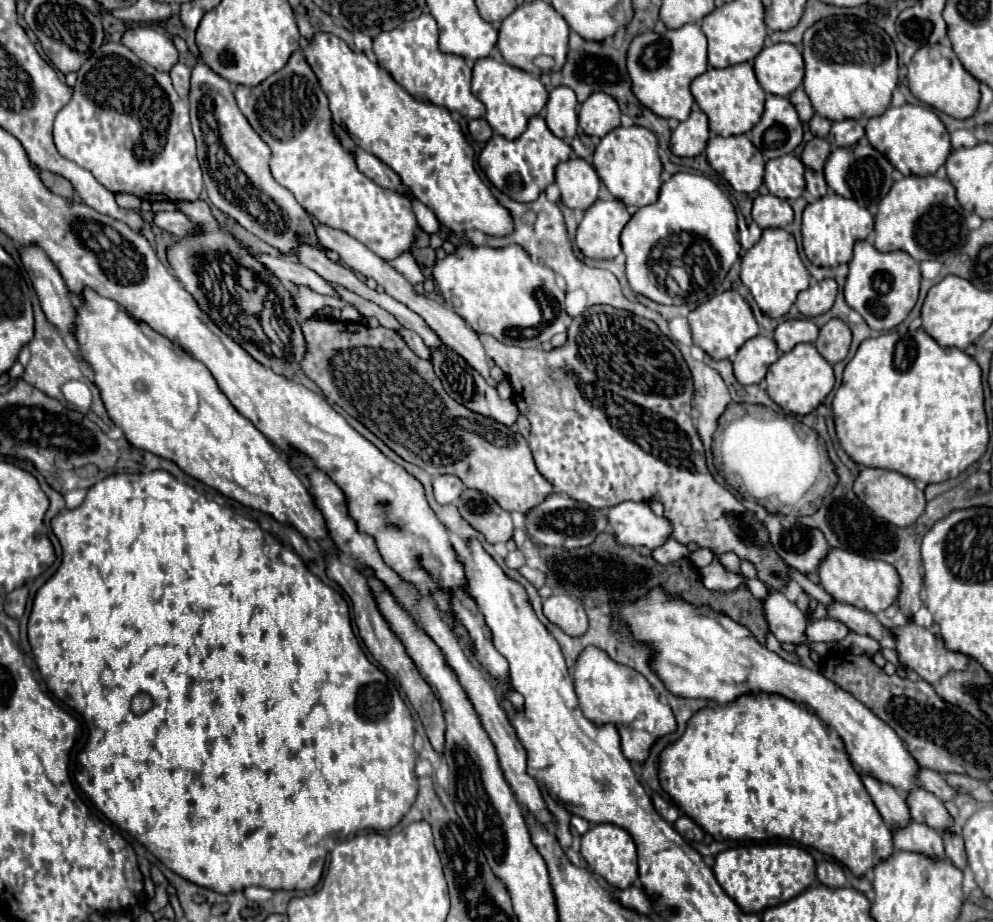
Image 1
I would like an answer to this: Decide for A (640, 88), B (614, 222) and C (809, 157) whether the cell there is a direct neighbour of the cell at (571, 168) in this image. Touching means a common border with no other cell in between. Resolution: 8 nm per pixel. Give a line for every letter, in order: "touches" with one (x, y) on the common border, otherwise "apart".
A: apart
B: touches (595, 200)
C: apart

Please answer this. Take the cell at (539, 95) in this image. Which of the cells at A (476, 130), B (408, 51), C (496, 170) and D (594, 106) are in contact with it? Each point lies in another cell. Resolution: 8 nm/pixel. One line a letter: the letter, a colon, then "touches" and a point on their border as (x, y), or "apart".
A: touches (489, 124)
B: touches (473, 93)
C: touches (520, 135)
D: apart

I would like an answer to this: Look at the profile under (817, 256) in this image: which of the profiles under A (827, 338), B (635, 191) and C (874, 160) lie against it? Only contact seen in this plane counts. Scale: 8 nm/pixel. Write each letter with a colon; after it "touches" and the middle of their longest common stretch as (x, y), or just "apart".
A: apart
B: apart
C: touches (850, 199)

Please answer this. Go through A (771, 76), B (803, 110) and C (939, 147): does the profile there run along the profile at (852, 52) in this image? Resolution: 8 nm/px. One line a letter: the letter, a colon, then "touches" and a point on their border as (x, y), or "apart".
A: touches (804, 65)
B: touches (809, 99)
C: touches (878, 115)

